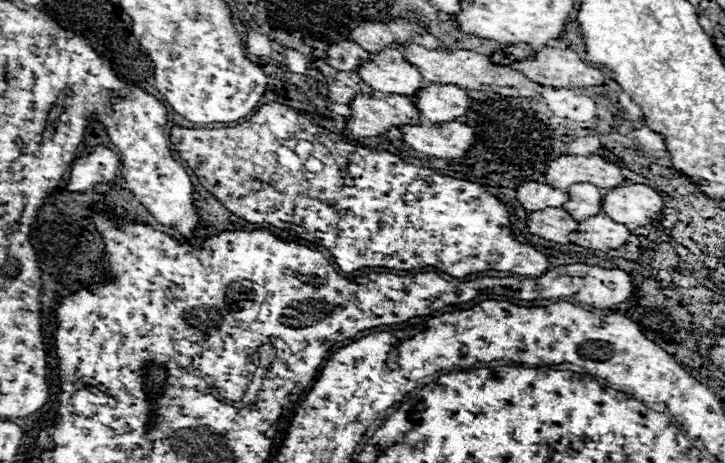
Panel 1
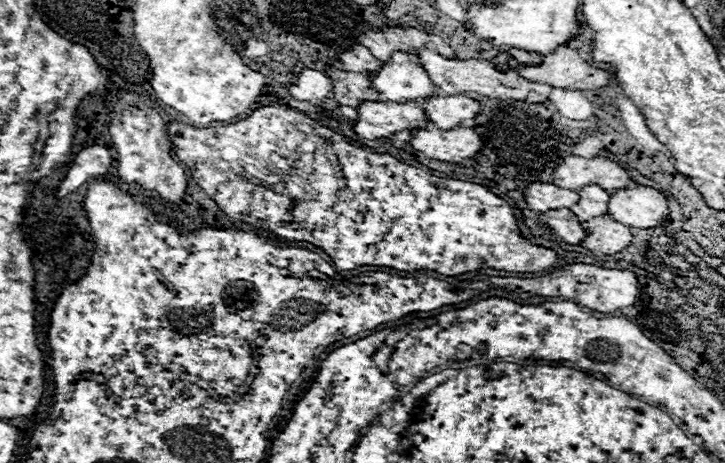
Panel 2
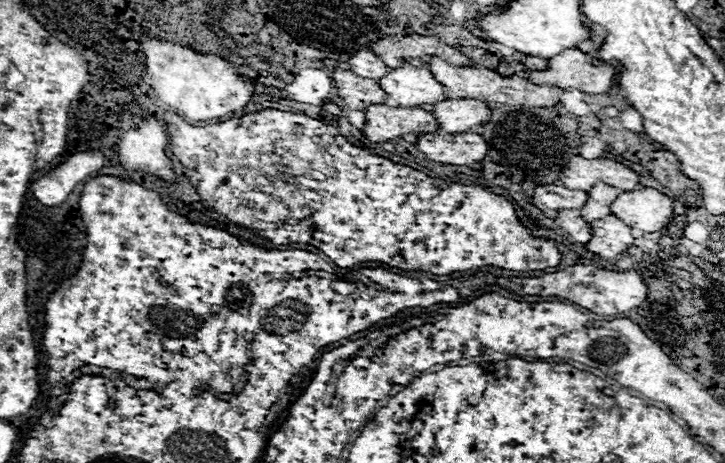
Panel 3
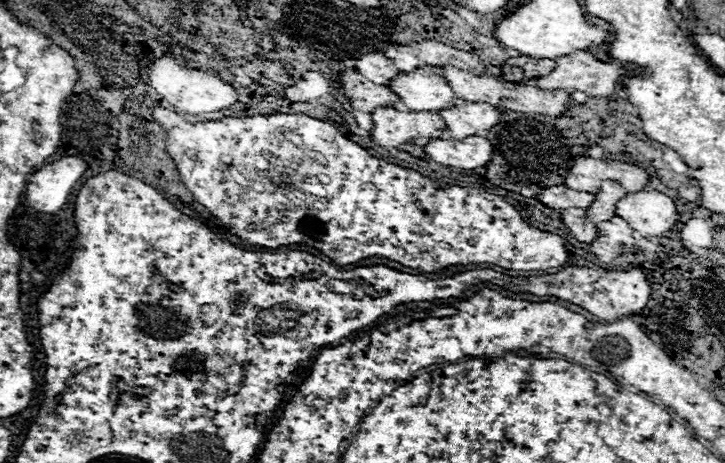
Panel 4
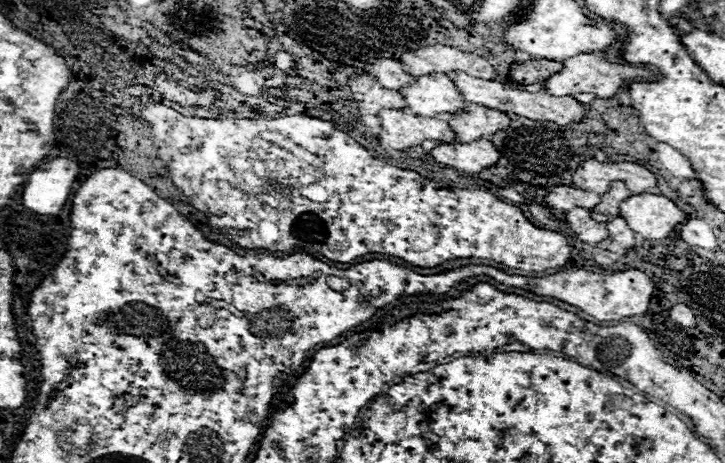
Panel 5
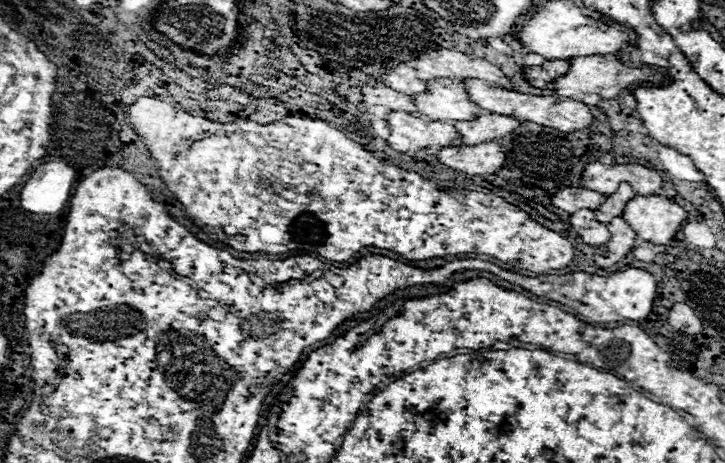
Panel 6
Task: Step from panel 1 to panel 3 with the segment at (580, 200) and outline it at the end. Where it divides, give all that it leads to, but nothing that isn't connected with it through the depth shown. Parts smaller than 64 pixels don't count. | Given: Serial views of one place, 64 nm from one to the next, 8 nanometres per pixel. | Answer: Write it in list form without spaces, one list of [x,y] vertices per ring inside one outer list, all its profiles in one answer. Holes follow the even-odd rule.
[[[598,182],[598,186],[594,186],[588,192],[588,202],[584,208],[580,208],[580,214],[586,222],[594,222],[598,218],[606,218],[610,212],[610,206],[614,202],[614,198],[618,198],[620,190],[614,190],[612,186],[606,186],[604,182]]]

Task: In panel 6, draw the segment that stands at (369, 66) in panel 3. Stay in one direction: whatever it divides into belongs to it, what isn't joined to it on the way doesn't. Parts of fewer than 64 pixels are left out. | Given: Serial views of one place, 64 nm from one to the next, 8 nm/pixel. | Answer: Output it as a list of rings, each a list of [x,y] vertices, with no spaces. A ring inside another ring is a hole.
[[[398,64],[396,68],[392,68],[392,72],[384,76],[384,84],[388,88],[394,88],[396,92],[406,94],[406,96],[426,92],[426,82],[420,80],[416,76],[416,70],[410,68],[408,64]]]

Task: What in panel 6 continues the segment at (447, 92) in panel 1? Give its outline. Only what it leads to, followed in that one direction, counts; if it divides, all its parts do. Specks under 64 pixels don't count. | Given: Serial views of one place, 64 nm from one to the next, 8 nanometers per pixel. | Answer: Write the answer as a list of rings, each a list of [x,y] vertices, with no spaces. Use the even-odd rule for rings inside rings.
[[[488,114],[470,120],[470,122],[454,122],[456,130],[462,134],[462,144],[476,146],[482,142],[494,142],[506,134],[512,134],[520,122],[516,118],[506,118],[502,114]]]

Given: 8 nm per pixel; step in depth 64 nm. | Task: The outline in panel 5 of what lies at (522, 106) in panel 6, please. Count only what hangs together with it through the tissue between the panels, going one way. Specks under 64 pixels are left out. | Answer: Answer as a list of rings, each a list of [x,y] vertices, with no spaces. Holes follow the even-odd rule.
[[[460,72],[452,74],[452,80],[458,86],[458,90],[464,94],[466,102],[480,104],[480,106],[486,106],[486,108],[492,108],[492,110],[498,110],[498,112],[504,112],[504,114],[512,112],[512,114],[518,114],[518,116],[524,116],[524,118],[530,118],[530,120],[554,122],[558,126],[570,126],[572,122],[582,122],[584,116],[586,116],[584,106],[572,96],[560,96],[558,98],[558,96],[550,96],[550,94],[542,94],[542,92],[524,92],[524,90],[512,88],[508,84],[502,84],[502,82],[490,82],[490,80],[474,78],[474,76],[460,74]]]

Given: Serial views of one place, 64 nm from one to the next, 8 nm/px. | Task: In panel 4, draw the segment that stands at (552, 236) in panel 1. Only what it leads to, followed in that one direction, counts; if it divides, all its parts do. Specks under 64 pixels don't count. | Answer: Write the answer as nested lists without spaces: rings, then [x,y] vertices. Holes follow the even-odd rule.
[[[582,208],[564,210],[562,212],[562,220],[564,220],[566,228],[574,234],[576,240],[590,244],[590,242],[594,242],[594,238],[598,238],[596,224],[586,218],[586,210],[582,210]]]

